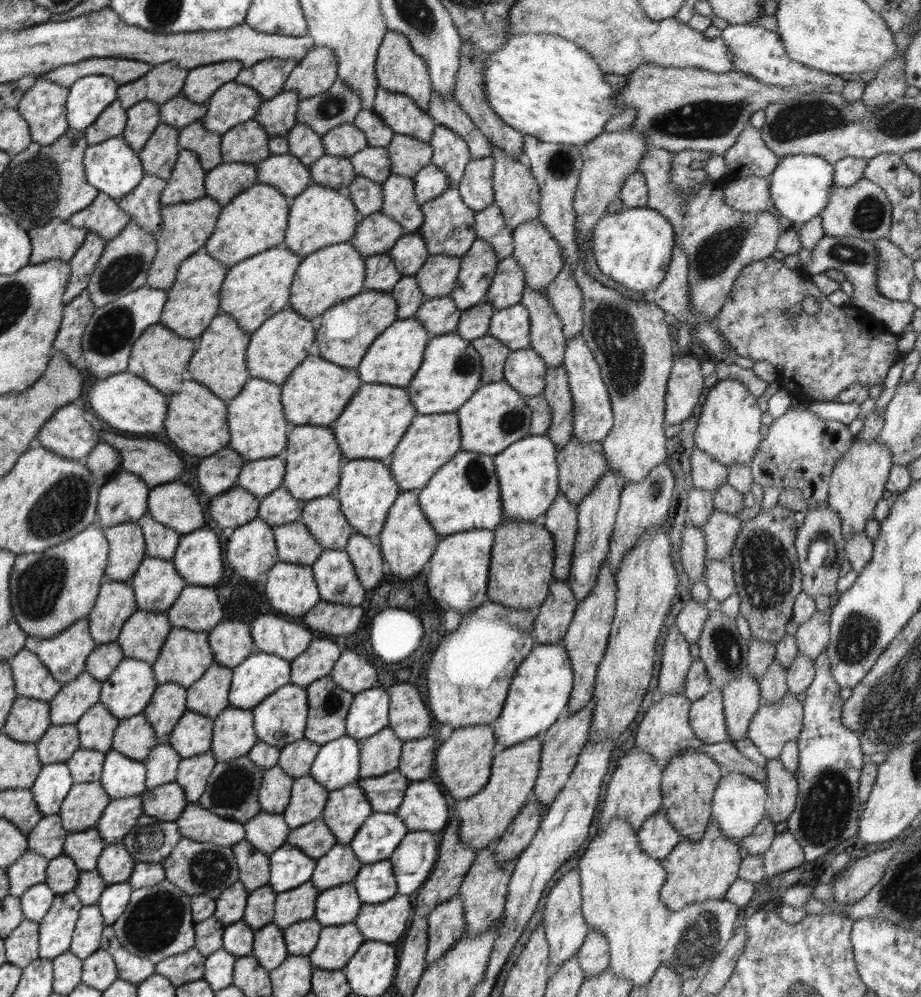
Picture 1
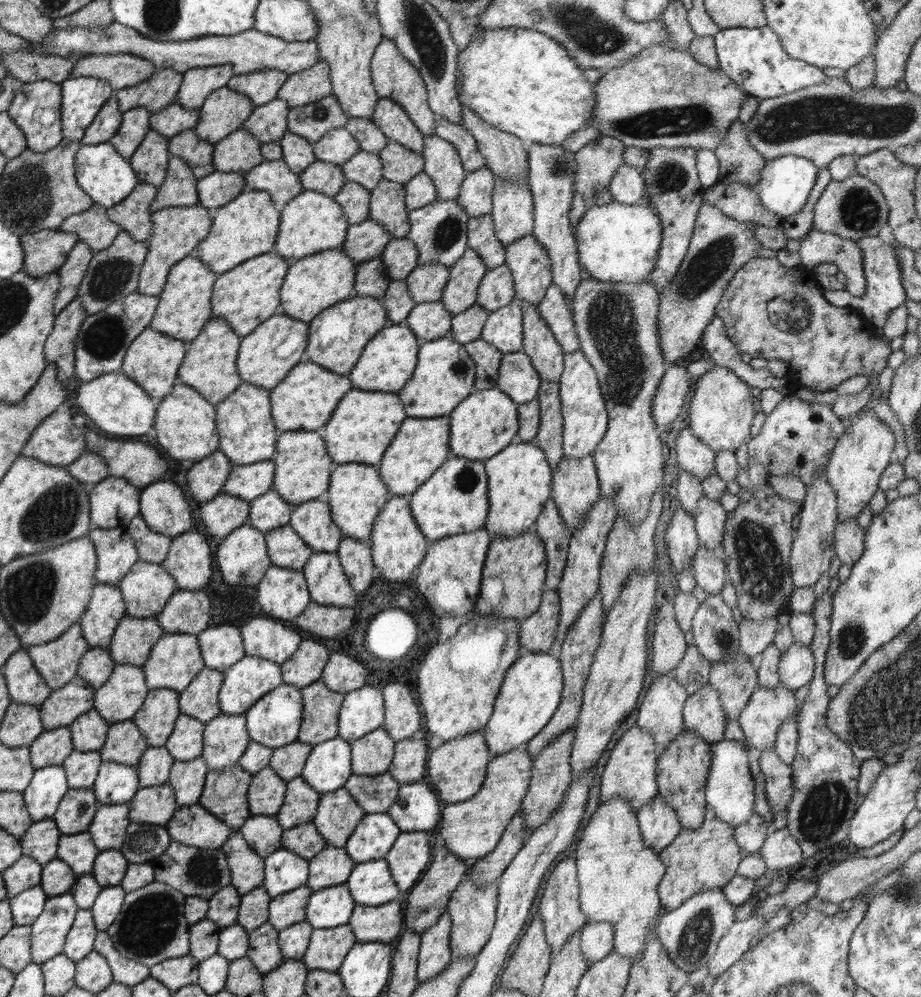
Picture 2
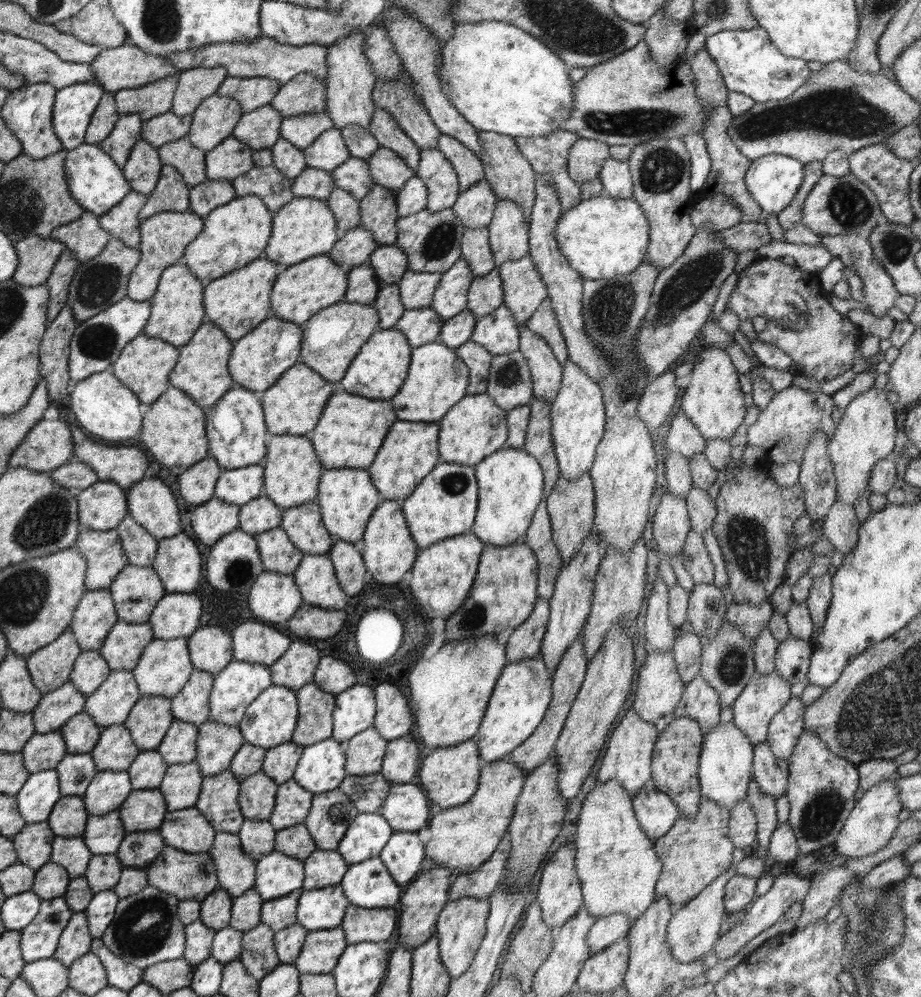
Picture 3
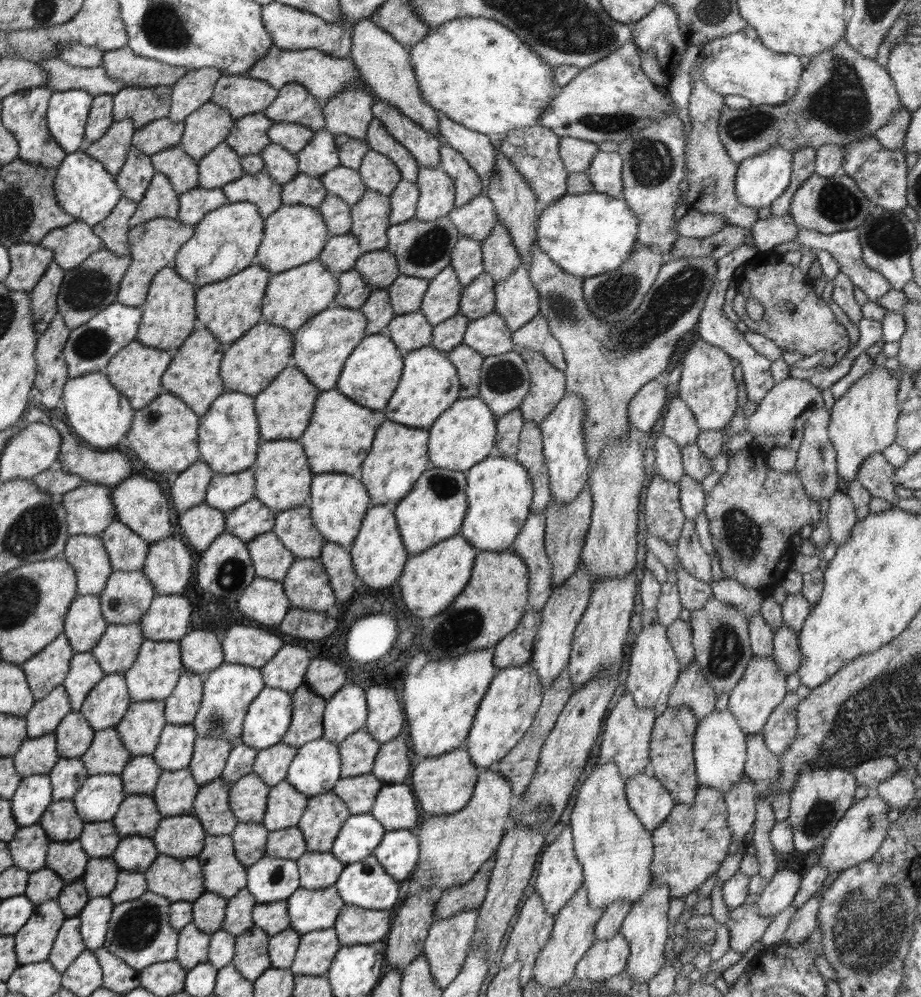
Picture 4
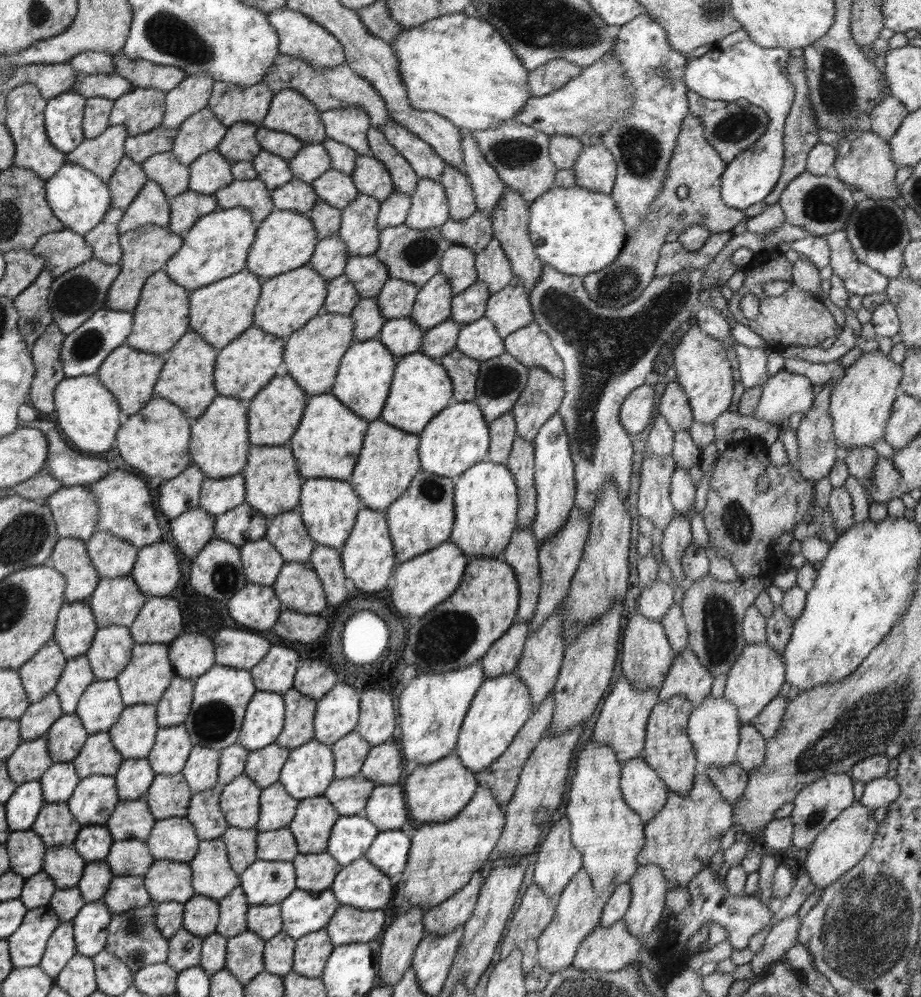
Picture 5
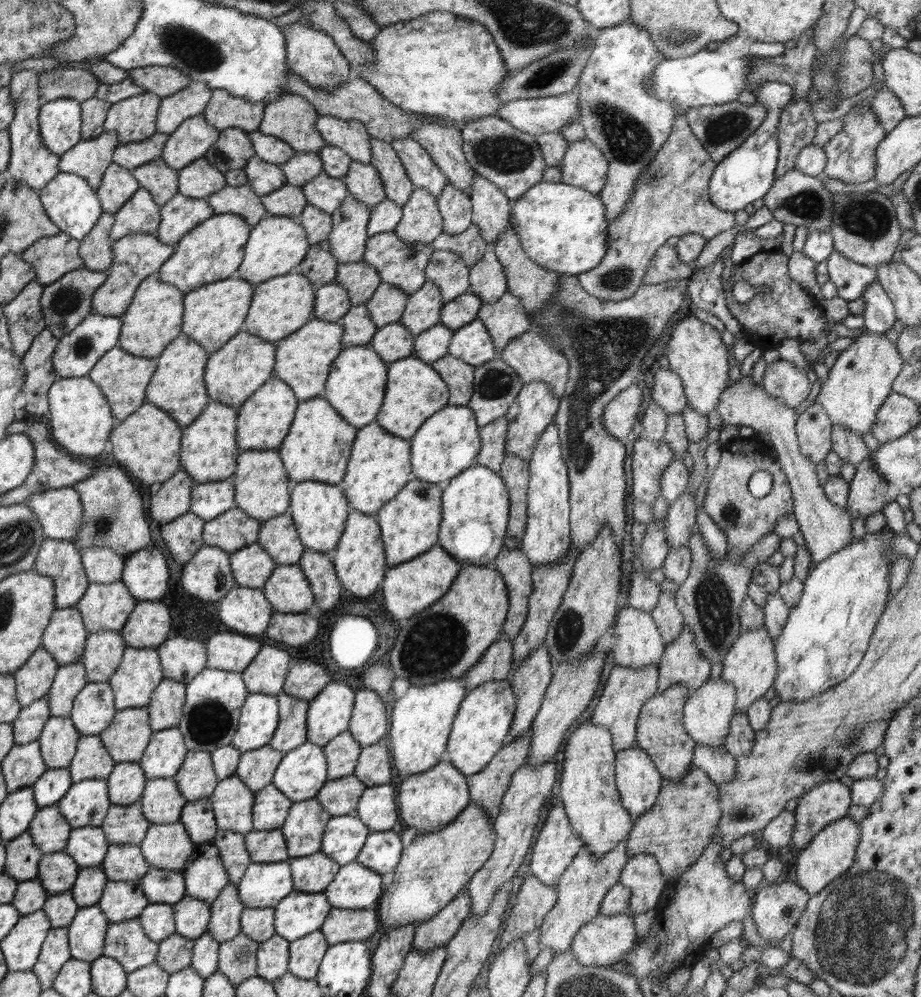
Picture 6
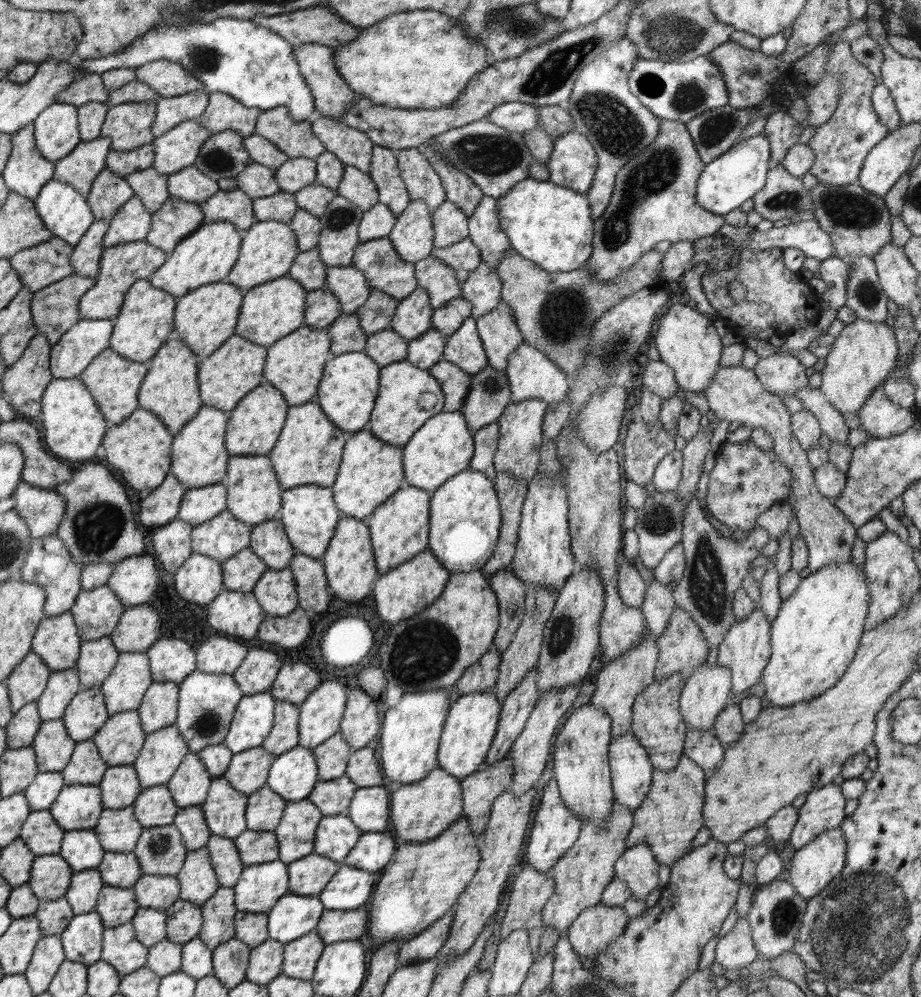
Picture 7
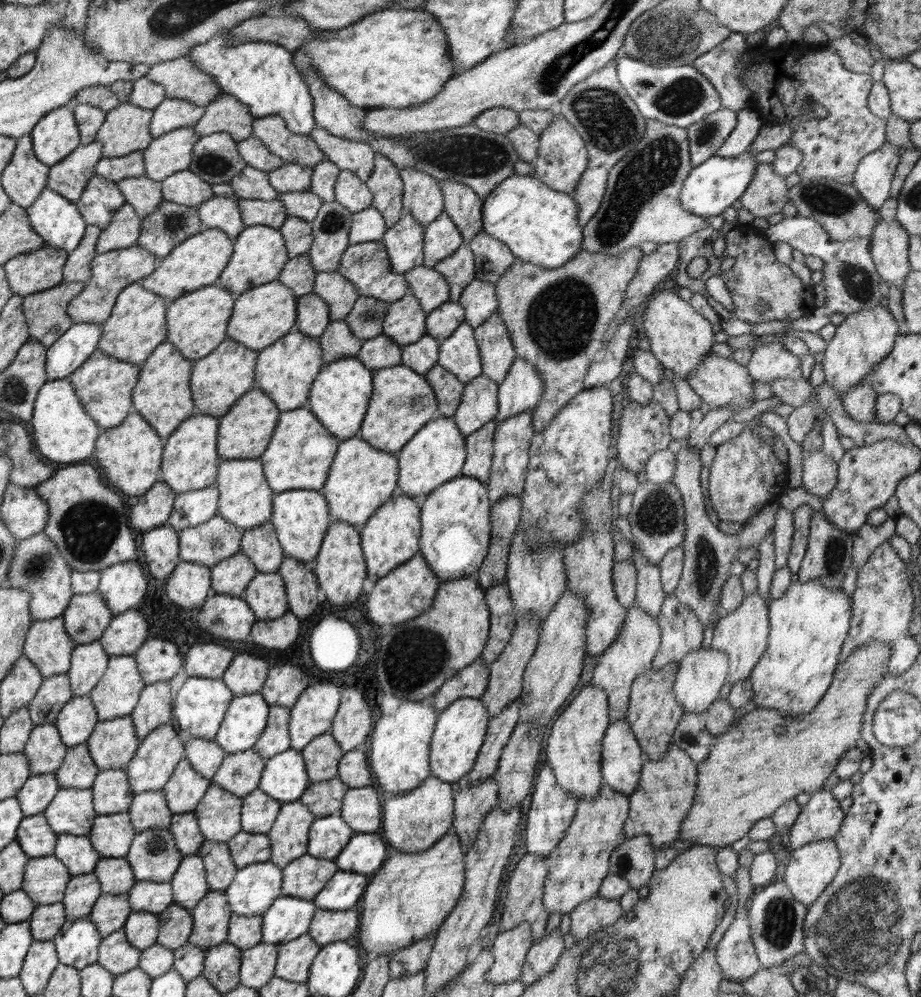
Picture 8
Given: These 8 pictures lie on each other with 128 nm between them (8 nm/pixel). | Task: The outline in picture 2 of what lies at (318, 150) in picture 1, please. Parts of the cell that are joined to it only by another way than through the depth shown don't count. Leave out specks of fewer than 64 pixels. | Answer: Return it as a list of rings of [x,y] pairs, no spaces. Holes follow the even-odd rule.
[[[287,131],[279,142],[283,154],[281,158],[294,174],[301,173],[317,159],[313,153],[314,144],[296,134]]]

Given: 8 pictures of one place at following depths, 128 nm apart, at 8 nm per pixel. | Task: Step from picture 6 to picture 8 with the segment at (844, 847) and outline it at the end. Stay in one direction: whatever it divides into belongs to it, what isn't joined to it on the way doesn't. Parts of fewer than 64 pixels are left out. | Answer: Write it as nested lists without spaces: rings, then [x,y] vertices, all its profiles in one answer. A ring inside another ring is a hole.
[[[833,838],[793,849],[783,881],[793,897],[810,906],[839,871],[841,854]]]

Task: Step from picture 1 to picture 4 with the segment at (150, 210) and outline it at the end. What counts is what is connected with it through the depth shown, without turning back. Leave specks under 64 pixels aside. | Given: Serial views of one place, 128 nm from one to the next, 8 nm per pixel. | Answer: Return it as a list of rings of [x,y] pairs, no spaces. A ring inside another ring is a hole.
[[[122,197],[110,214],[93,226],[94,234],[101,238],[103,248],[118,256],[130,255],[129,220],[136,208],[138,204]]]

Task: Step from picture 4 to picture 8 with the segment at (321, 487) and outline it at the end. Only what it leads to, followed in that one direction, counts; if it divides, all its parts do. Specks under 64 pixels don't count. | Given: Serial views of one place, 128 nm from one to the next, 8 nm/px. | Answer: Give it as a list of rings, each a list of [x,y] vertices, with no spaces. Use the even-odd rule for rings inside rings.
[[[298,489],[275,493],[272,499],[272,510],[268,521],[274,525],[284,555],[302,563],[316,559],[328,525],[332,521],[324,495],[318,490]]]

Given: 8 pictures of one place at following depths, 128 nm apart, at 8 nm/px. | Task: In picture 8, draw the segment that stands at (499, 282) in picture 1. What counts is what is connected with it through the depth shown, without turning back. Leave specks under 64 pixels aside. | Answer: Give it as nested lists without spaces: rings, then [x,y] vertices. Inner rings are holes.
[[[446,301],[437,309],[426,316],[426,334],[438,340],[444,341],[465,320],[465,308],[459,301]]]

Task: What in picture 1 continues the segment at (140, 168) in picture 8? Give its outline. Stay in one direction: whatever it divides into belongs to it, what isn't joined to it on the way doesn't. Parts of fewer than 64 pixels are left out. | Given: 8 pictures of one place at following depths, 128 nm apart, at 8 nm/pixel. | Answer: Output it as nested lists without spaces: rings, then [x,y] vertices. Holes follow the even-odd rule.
[[[179,94],[160,105],[161,122],[180,131],[190,124],[201,121],[208,111],[207,103],[194,103],[190,98]]]

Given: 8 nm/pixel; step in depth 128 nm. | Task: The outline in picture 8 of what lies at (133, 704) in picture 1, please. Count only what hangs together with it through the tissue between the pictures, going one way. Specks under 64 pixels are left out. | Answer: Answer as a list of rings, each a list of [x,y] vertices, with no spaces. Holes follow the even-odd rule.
[[[73,696],[58,713],[54,724],[62,742],[68,746],[84,744],[98,724],[94,703],[90,696]]]

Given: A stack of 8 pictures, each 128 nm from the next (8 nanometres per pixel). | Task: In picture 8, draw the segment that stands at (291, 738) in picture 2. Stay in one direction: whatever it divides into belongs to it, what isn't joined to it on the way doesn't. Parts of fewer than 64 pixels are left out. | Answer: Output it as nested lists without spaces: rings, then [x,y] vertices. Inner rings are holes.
[[[262,694],[234,697],[214,740],[227,754],[252,749],[266,728],[269,705]]]

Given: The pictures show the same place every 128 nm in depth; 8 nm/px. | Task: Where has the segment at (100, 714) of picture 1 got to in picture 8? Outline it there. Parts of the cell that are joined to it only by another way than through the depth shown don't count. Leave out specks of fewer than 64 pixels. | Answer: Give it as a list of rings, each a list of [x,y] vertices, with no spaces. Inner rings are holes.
[[[54,723],[34,725],[23,750],[29,762],[30,777],[58,770],[67,748]]]

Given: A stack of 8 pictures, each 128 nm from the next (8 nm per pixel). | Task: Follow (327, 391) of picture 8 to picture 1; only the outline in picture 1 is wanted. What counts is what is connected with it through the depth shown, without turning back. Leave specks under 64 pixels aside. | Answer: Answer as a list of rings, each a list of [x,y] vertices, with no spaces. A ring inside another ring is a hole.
[[[397,318],[394,323],[379,334],[357,366],[356,369],[361,381],[368,384],[382,383],[398,388],[407,388],[422,364],[424,349],[428,346],[431,337],[417,318]]]

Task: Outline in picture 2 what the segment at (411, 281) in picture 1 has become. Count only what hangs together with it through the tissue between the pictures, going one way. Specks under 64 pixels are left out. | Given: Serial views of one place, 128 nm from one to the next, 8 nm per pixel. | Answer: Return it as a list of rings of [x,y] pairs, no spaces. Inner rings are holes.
[[[405,280],[391,281],[382,298],[382,303],[387,312],[389,324],[392,325],[402,323],[415,305]]]

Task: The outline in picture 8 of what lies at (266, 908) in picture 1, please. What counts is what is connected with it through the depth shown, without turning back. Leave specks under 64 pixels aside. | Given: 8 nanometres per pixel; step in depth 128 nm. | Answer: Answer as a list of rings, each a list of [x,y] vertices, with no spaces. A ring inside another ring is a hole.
[[[208,891],[190,910],[193,929],[187,942],[207,951],[227,940],[230,910],[227,896],[222,891]]]

